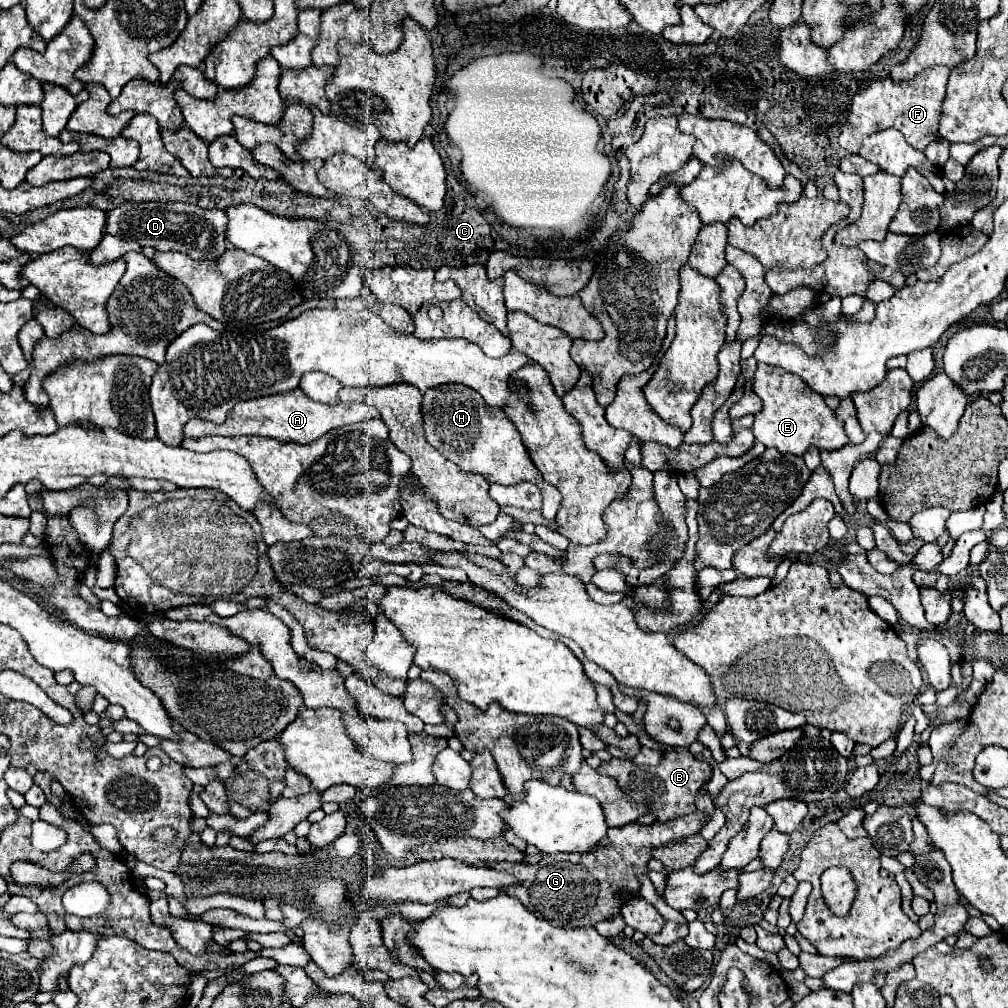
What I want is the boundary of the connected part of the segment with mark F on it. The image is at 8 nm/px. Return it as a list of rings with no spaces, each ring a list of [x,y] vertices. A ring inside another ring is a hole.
[[[939,65],[939,67],[927,69],[927,73],[921,73],[919,77],[915,77],[915,81],[909,81],[903,85],[893,85],[889,77],[883,81],[871,81],[871,85],[865,91],[859,91],[853,97],[851,115],[845,123],[843,133],[839,135],[839,145],[849,153],[859,153],[863,139],[893,127],[905,135],[911,147],[915,147],[917,151],[923,151],[931,141],[939,139],[939,117],[945,101],[949,73],[951,71],[947,67]]]

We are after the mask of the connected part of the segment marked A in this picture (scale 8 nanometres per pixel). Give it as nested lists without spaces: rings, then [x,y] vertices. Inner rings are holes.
[[[295,389],[291,393],[279,393],[279,395],[267,395],[267,397],[243,401],[231,409],[225,423],[221,423],[221,425],[215,425],[215,423],[203,421],[203,419],[191,419],[183,427],[183,437],[199,439],[199,437],[207,437],[207,435],[223,435],[223,437],[259,435],[259,437],[271,437],[271,439],[285,441],[285,443],[309,445],[311,441],[317,441],[331,429],[343,427],[347,423],[359,423],[359,421],[371,419],[371,417],[379,417],[379,411],[371,405],[363,405],[363,403],[325,405],[325,403],[313,401],[301,389]]]

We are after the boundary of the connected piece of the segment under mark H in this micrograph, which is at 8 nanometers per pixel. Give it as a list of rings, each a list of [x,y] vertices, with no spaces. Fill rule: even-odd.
[[[449,383],[429,389],[423,395],[423,429],[427,441],[443,453],[449,461],[459,465],[463,473],[475,473],[485,477],[489,483],[515,485],[529,481],[541,489],[543,495],[542,515],[547,521],[553,521],[561,507],[561,493],[541,477],[535,469],[529,453],[521,441],[519,431],[499,407],[489,407],[483,397],[471,387]]]

